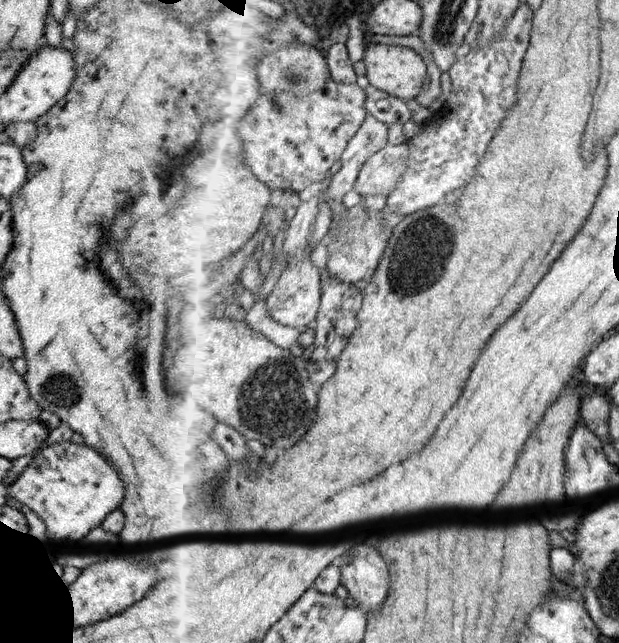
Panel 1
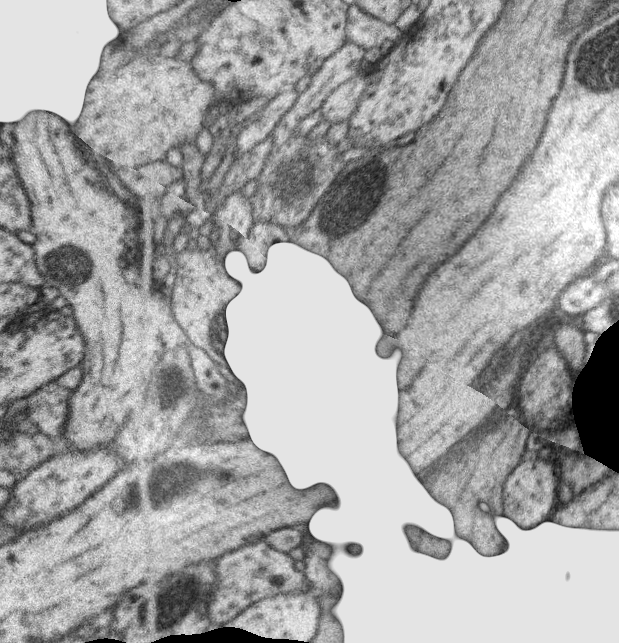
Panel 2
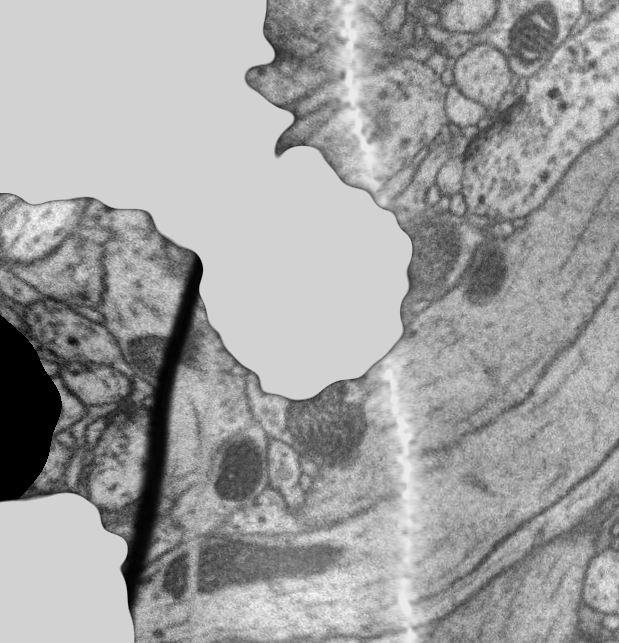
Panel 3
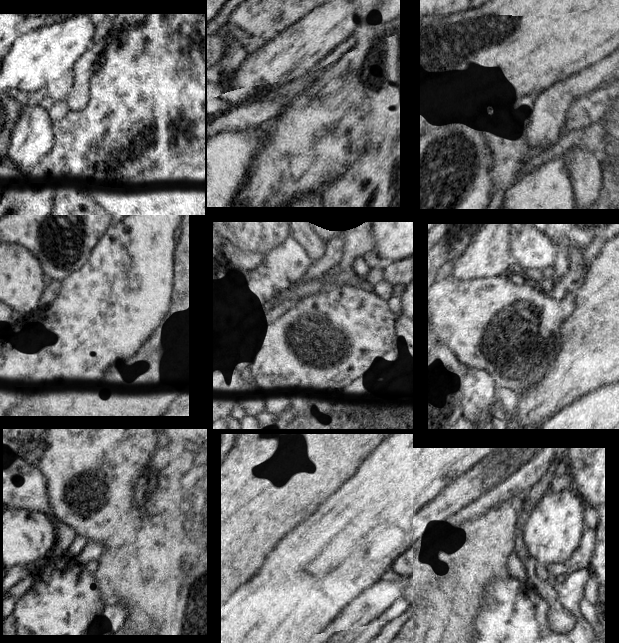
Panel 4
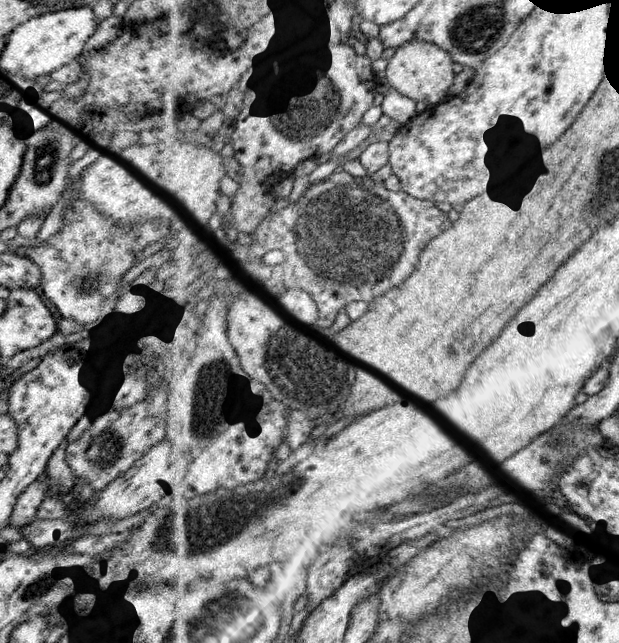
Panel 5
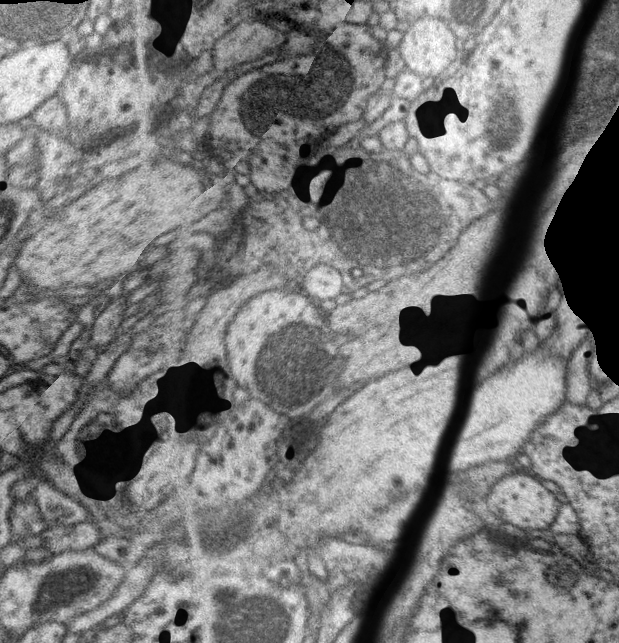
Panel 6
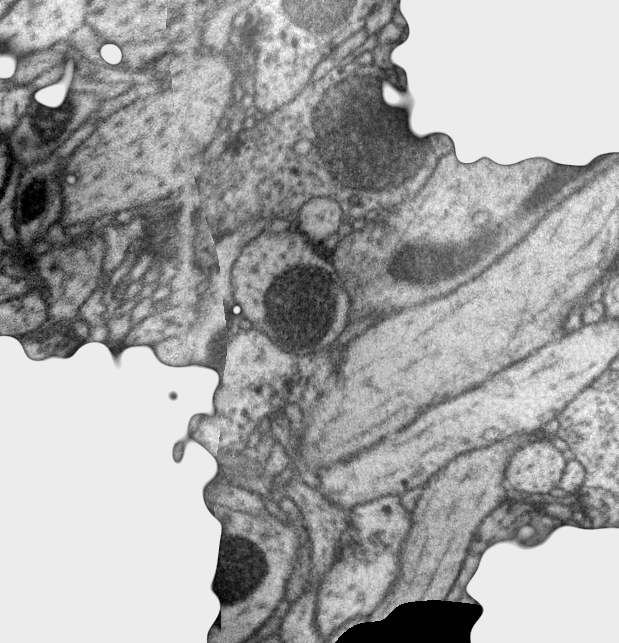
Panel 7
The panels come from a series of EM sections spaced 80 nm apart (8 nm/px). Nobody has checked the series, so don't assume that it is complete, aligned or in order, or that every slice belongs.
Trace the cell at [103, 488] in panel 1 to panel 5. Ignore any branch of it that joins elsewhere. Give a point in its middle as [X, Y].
[47, 402]

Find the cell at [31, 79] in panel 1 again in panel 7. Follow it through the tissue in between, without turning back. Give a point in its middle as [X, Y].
[37, 19]

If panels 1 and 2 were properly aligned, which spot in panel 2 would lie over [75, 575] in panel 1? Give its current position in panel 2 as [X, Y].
[12, 484]

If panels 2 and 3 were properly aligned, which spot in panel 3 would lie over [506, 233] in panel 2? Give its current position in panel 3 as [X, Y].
[615, 321]

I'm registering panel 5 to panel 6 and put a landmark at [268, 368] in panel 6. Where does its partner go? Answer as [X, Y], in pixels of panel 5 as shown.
[279, 367]

